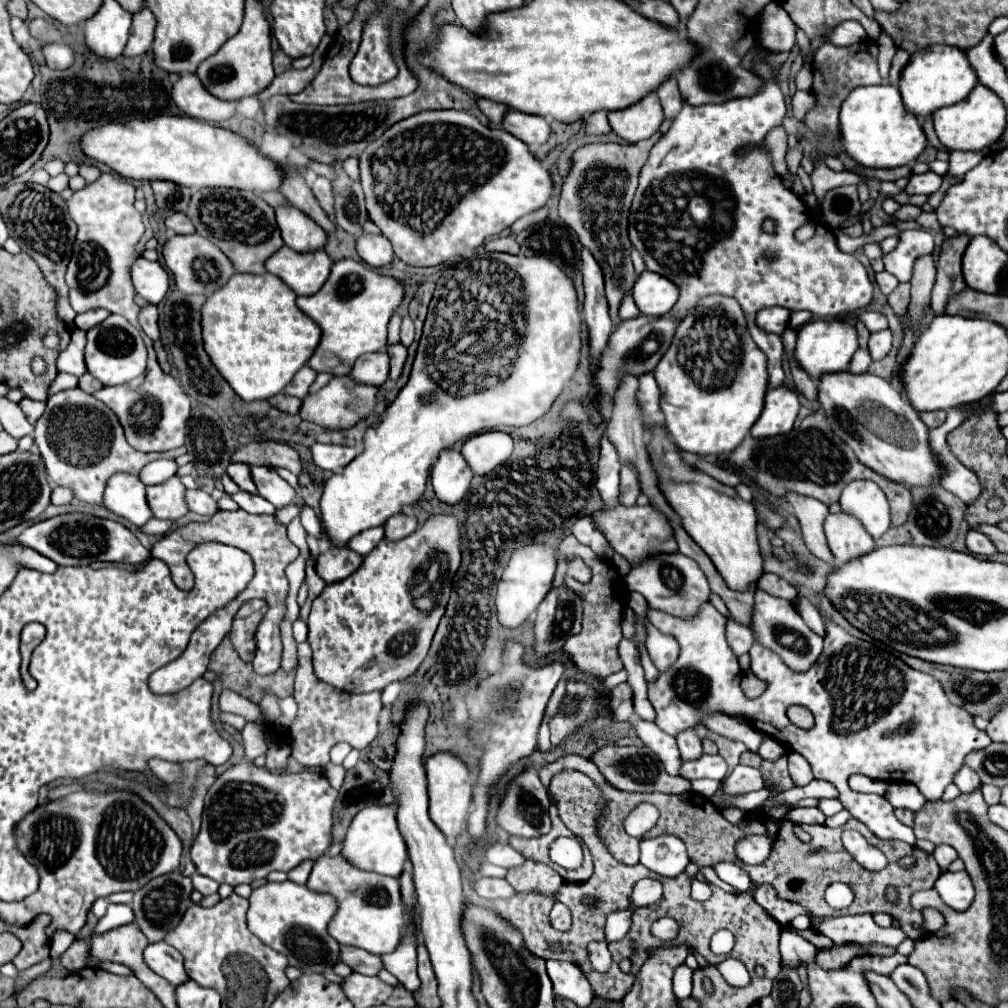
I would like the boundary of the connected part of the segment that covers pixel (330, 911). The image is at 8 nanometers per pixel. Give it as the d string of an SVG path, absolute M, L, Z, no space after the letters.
M292 881L266 883L252 891L248 909L248 929L274 951L286 955L288 963L312 973L322 973L338 961L338 941L326 933L326 925L336 913L336 901L328 895L308 891Z

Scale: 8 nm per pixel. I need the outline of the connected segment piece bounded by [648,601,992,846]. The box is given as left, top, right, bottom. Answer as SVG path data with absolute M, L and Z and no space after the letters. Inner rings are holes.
M710 601L702 603L700 611L690 617L676 617L666 611L648 611L648 619L658 631L672 635L680 643L680 659L676 661L676 665L670 667L666 673L662 673L656 683L648 685L648 699L656 709L656 725L662 731L666 731L668 735L678 735L684 729L694 729L698 725L704 725L702 719L710 717L712 713L742 717L758 731L774 737L778 743L784 743L788 749L798 751L810 763L814 777L830 781L840 791L838 799L842 801L844 809L848 809L852 817L862 821L878 839L896 839L896 841L910 843L911 846L916 845L912 827L904 827L894 817L894 807L888 801L884 801L884 797L856 793L848 787L848 777L852 773L860 773L882 781L894 781L894 783L914 783L926 799L940 799L946 785L952 783L952 775L954 771L958 771L964 757L970 751L984 749L992 743L988 733L974 725L974 717L968 711L948 701L942 685L932 675L916 671L896 655L888 651L880 651L870 641L862 641L850 635L846 629L842 629L826 615L822 615L824 627L826 627L824 651L808 671L794 672L774 651L758 647L758 643L752 645L750 649L752 673L768 683L766 687L768 691L764 691L754 701L750 701L740 689L742 669L738 665L738 657L732 653L732 649L726 643L726 635L724 635L726 619ZM790 705L808 707L816 719L816 725L812 729L800 729L792 725L792 721L786 717L786 709ZM906 723L912 723L912 729L908 733L898 733L898 729Z

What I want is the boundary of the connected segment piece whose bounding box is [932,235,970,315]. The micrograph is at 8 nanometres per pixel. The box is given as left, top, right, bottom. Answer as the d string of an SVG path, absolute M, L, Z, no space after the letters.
M958 235L946 239L942 245L942 253L938 259L938 277L932 291L932 311L934 315L942 315L946 311L948 299L962 293L966 283L962 277L962 253L970 239L966 235Z

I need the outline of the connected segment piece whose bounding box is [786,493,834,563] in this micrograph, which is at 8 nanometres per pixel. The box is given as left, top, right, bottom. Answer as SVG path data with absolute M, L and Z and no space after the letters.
M786 493L786 499L794 509L794 515L802 527L804 543L810 553L822 561L834 563L834 555L824 539L824 519L828 517L828 507L816 499L802 497L800 493Z

